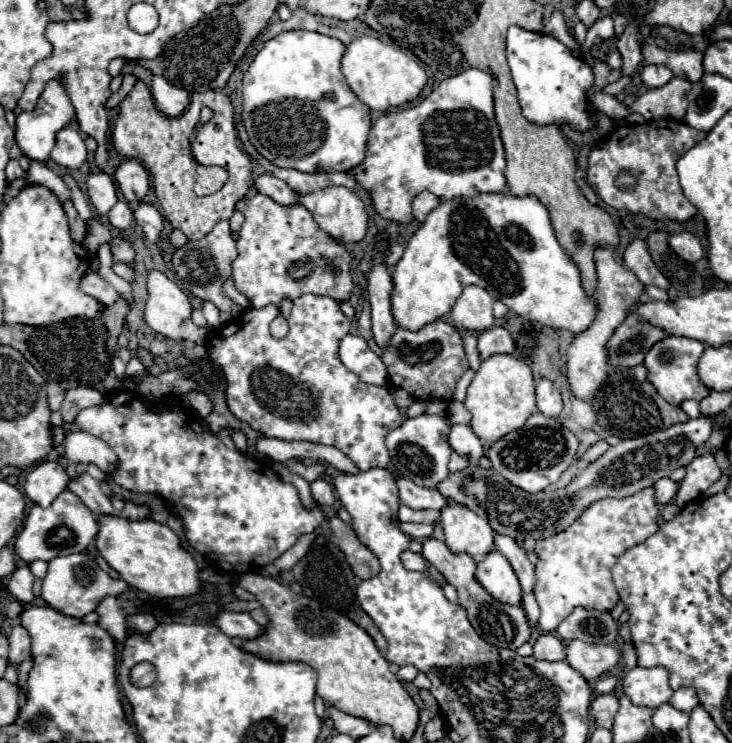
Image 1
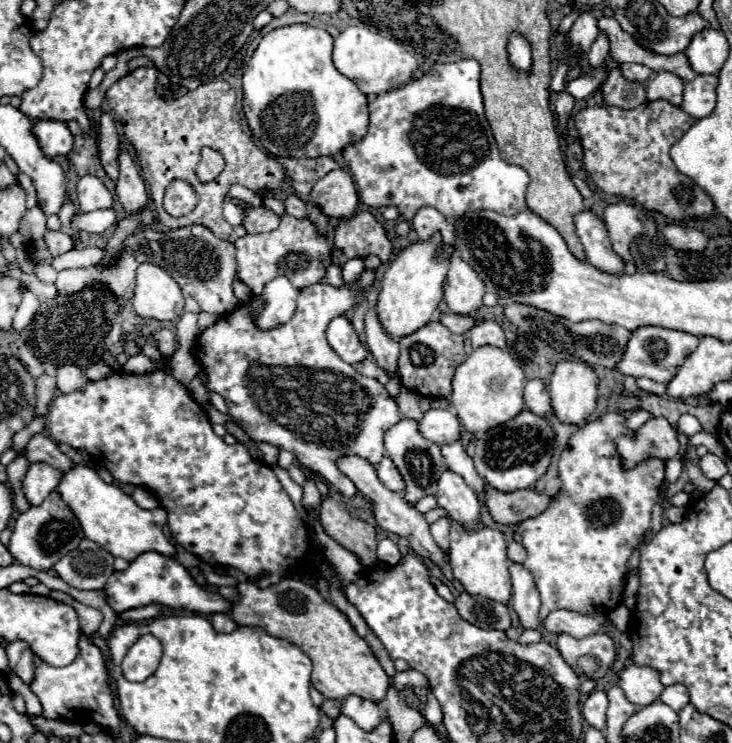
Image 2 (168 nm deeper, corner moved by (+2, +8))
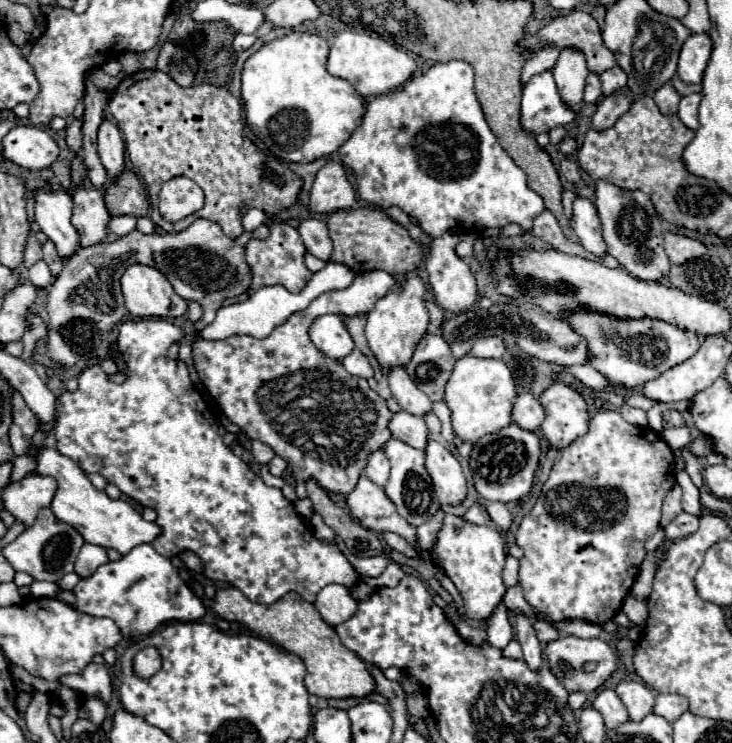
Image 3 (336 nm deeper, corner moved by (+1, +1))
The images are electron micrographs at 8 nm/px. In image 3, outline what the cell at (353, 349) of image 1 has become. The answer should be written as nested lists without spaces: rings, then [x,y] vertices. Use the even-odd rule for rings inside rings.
[[[322,315],[310,327],[310,339],[330,359],[344,359],[354,351],[354,341],[338,315]]]

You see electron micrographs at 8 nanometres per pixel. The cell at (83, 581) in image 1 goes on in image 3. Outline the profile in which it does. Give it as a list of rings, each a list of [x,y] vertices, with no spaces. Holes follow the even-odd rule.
[[[84,543],[84,547],[80,549],[80,555],[78,555],[76,563],[74,563],[74,573],[76,573],[80,579],[88,579],[90,575],[94,575],[94,573],[98,571],[98,567],[106,565],[108,561],[110,561],[110,559],[108,559],[104,547]]]

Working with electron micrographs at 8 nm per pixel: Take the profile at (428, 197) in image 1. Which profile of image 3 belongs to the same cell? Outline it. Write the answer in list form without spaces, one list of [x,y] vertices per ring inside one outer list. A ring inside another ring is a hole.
[[[446,231],[440,237],[432,237],[430,247],[426,249],[424,261],[426,261],[426,269],[428,269],[428,283],[430,283],[430,289],[434,293],[438,307],[442,311],[450,311],[454,315],[460,315],[476,303],[478,285],[476,285],[476,279],[474,279],[468,263],[462,257],[458,257],[456,245],[458,245],[458,235],[452,231]]]

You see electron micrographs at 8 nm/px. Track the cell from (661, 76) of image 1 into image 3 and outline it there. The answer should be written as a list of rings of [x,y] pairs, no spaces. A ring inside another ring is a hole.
[[[612,67],[600,75],[602,79],[602,93],[610,95],[614,91],[622,91],[628,85],[628,75],[620,67]]]

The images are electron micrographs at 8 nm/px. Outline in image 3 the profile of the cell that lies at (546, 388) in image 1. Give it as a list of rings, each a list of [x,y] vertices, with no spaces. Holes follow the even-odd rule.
[[[524,393],[516,399],[512,409],[512,421],[528,431],[538,431],[544,421],[544,407],[532,393]]]

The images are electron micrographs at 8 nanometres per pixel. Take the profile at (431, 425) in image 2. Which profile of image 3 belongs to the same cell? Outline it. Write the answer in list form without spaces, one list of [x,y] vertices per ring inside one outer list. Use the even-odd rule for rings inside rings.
[[[406,411],[394,413],[394,417],[390,421],[390,431],[392,431],[392,437],[402,439],[404,443],[408,443],[416,449],[424,449],[430,439],[430,431],[428,431],[426,421],[422,417],[410,415]]]

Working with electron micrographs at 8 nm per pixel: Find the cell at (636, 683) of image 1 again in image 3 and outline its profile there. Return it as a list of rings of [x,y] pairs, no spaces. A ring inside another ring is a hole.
[[[622,681],[616,687],[616,693],[628,707],[632,721],[642,721],[648,713],[652,713],[656,693],[648,685],[640,683],[640,681]]]

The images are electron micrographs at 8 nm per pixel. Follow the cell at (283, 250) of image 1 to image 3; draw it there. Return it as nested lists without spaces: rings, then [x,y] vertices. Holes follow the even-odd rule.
[[[288,223],[270,225],[270,237],[268,239],[264,239],[264,241],[250,239],[246,243],[246,263],[252,269],[250,289],[258,291],[266,285],[284,285],[286,289],[300,293],[312,277],[312,271],[304,263],[304,255],[306,255],[306,247],[304,247],[304,243],[302,243],[302,239],[294,227],[290,227]]]

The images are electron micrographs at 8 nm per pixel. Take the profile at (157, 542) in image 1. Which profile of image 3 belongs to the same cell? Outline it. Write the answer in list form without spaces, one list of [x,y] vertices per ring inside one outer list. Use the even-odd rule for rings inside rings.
[[[56,449],[40,451],[36,473],[50,475],[58,481],[58,491],[52,499],[52,511],[60,521],[70,523],[86,543],[100,545],[104,549],[116,549],[120,555],[126,555],[142,543],[152,543],[162,533],[156,523],[144,521],[144,517],[130,503],[122,499],[110,499],[104,491],[98,491],[90,483],[88,475],[72,459],[60,455]]]

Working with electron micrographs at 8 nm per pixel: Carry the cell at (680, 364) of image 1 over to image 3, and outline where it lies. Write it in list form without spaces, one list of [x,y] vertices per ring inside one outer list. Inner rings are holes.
[[[570,315],[560,319],[568,321],[574,331],[588,339],[592,353],[590,365],[610,383],[622,383],[626,389],[644,387],[664,371],[690,359],[700,347],[700,339],[690,335],[690,331],[670,327],[670,323],[658,323],[654,319],[636,319],[630,323],[618,323],[618,319],[606,319],[606,315]]]

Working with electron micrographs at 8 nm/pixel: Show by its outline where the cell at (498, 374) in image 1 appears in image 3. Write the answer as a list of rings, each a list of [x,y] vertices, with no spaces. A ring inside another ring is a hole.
[[[464,355],[456,361],[446,383],[446,405],[452,411],[452,427],[458,439],[476,443],[480,437],[498,433],[512,423],[512,405],[516,401],[516,383],[510,369],[500,359],[480,359]]]

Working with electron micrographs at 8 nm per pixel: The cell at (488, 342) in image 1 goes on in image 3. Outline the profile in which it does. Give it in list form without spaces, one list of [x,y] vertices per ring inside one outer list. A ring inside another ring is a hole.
[[[480,337],[474,345],[472,345],[472,355],[476,357],[492,357],[492,359],[500,359],[504,355],[506,347],[504,347],[504,341],[502,337]]]

